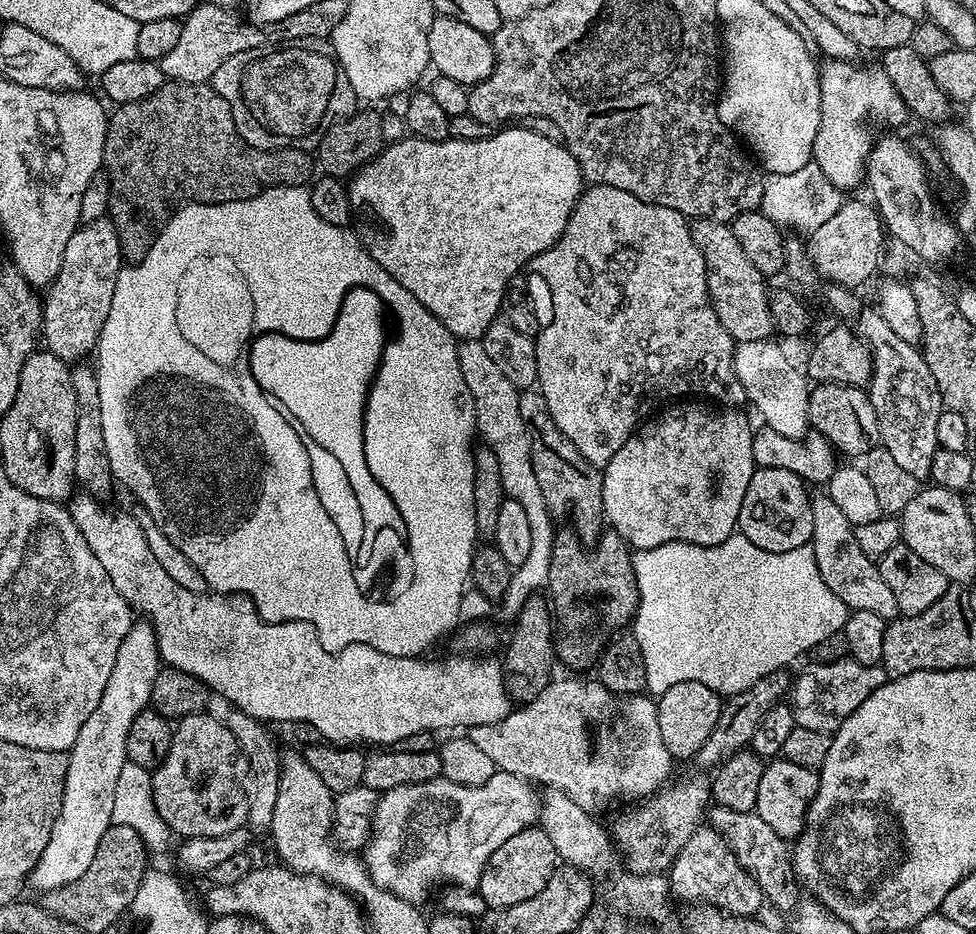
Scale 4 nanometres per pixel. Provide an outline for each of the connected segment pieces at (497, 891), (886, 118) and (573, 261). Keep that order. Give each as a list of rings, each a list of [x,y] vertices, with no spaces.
[[[533,826],[514,834],[486,862],[486,868],[482,870],[482,878],[478,893],[492,910],[503,910],[510,906],[518,906],[518,902],[526,902],[526,898],[534,898],[546,882],[556,873],[558,857],[554,850],[554,842],[544,833],[543,828]]]
[[[828,58],[818,68],[822,118],[818,122],[818,138],[814,138],[812,158],[822,174],[826,174],[833,186],[841,190],[856,188],[859,184],[861,187],[865,183],[868,155],[878,133],[899,129],[896,127],[910,116],[908,107],[883,67],[852,67],[856,66],[849,61]]]
[[[588,184],[581,191],[566,222],[566,230],[562,230],[551,248],[532,259],[530,268],[544,279],[544,284],[552,295],[552,321],[549,324],[547,321],[535,337],[538,391],[546,398],[546,406],[550,406],[550,418],[554,418],[554,426],[558,426],[558,430],[562,430],[562,434],[566,434],[570,442],[574,442],[578,454],[582,454],[582,458],[586,458],[586,462],[590,462],[595,468],[603,469],[610,462],[610,458],[614,458],[614,454],[622,450],[622,446],[641,421],[651,417],[665,402],[672,402],[677,398],[707,398],[720,406],[740,406],[745,403],[742,382],[738,382],[734,372],[736,350],[733,338],[726,334],[726,326],[722,326],[712,305],[706,282],[706,262],[692,237],[689,217],[678,214],[678,210],[642,202],[642,198],[634,198],[634,194],[626,194],[626,190],[618,190],[614,186]]]

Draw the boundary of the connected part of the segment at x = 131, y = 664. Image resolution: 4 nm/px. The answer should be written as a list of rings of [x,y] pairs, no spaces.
[[[143,618],[137,619],[130,626],[126,638],[122,638],[122,646],[118,646],[118,658],[114,658],[110,682],[106,682],[106,690],[102,690],[102,698],[98,706],[94,706],[94,714],[82,722],[82,730],[78,730],[78,738],[67,753],[62,810],[54,822],[50,842],[46,842],[46,850],[42,852],[42,858],[38,858],[30,877],[30,884],[37,888],[37,893],[43,894],[80,880],[90,862],[94,862],[102,834],[106,834],[113,823],[118,776],[128,762],[126,737],[130,735],[130,725],[151,705],[154,678],[158,678],[161,667],[152,626]]]

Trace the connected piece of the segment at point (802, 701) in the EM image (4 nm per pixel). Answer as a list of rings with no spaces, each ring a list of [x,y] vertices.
[[[845,658],[829,664],[809,663],[808,669],[790,684],[790,703],[794,710],[797,728],[822,730],[835,733],[836,729],[882,686],[886,679],[880,664],[860,664],[857,660]]]

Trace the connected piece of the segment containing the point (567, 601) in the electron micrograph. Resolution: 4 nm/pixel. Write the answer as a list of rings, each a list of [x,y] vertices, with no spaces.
[[[571,530],[557,531],[553,538],[553,556],[546,587],[549,597],[556,596],[556,604],[554,600],[555,615],[557,617],[565,616],[576,628],[590,627],[595,616],[608,628],[620,628],[623,624],[624,627],[631,625],[640,601],[638,582],[632,565],[633,555],[633,549],[629,548],[628,543],[617,532],[611,530],[601,531],[599,540],[591,545],[590,550],[585,547],[575,532]]]

